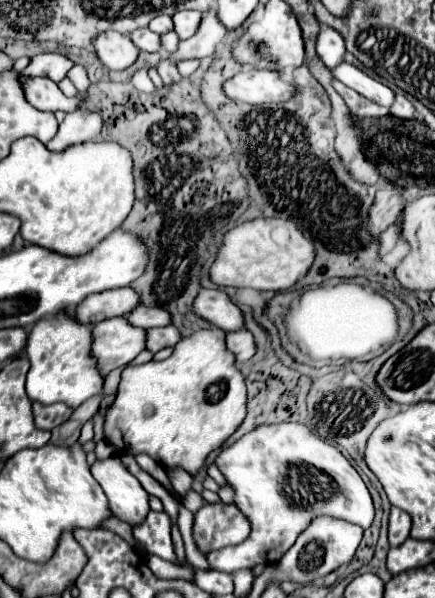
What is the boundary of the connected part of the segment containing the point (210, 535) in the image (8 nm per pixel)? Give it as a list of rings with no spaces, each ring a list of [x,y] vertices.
[[[204,502],[194,518],[194,540],[200,552],[240,544],[250,536],[250,522],[236,504]]]

